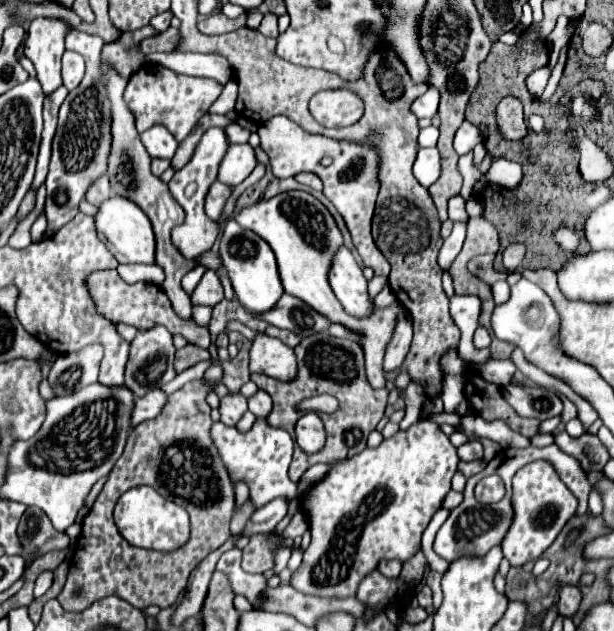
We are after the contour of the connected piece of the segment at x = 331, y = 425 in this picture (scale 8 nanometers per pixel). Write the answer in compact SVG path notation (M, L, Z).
M320 332L308 338L302 338L302 342L294 348L298 358L298 376L292 380L292 384L280 384L278 380L272 380L270 376L256 376L252 374L252 382L270 394L272 398L272 412L266 416L266 422L274 428L284 428L292 434L295 441L295 426L300 418L300 412L294 410L298 402L304 398L316 396L316 394L330 394L338 400L338 410L334 414L322 416L324 430L326 430L326 444L320 452L314 456L308 456L300 446L295 443L292 462L290 464L290 480L298 482L302 474L312 464L332 464L336 460L352 458L356 452L362 452L366 448L368 434L376 428L380 418L384 416L386 404L388 404L388 390L370 390L370 384L366 380L364 372L364 354L360 344L346 338L334 338L328 332Z

